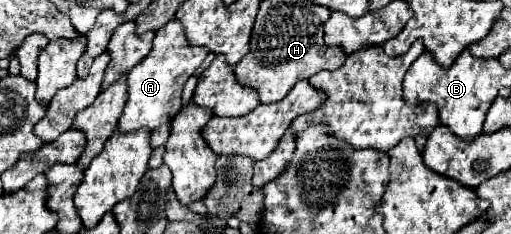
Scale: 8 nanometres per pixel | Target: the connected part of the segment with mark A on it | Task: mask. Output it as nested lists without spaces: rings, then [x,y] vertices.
[[[177,19],[169,21],[155,33],[153,49],[145,63],[139,63],[127,75],[127,103],[123,115],[119,117],[117,129],[121,133],[131,133],[137,129],[157,129],[171,123],[171,119],[181,111],[181,91],[185,81],[195,73],[195,69],[207,57],[205,47],[191,47],[185,39],[183,27]]]

